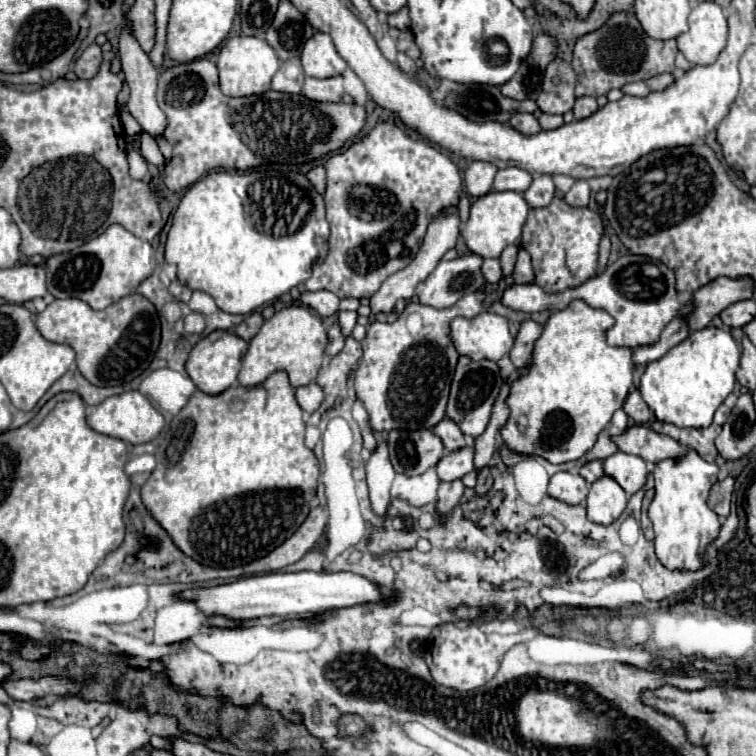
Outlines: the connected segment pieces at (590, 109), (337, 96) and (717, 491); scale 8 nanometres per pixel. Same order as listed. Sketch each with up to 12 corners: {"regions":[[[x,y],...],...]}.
{"regions":[[[581,96],[573,114],[577,120],[591,116],[597,110],[593,96]],[[343,76],[305,78],[301,94],[313,102],[339,102]],[[733,478],[717,482],[709,506],[725,520],[731,510]]]}

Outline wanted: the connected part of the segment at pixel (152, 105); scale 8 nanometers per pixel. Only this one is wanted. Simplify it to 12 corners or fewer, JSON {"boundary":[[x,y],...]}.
{"boundary":[[123,28],[119,58],[127,110],[155,140],[167,116],[155,100],[159,72]]}

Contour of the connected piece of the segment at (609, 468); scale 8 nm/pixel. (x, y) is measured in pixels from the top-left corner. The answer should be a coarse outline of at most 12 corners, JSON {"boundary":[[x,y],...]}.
{"boundary":[[615,452],[605,474],[629,496],[645,486],[647,468],[639,456]]}

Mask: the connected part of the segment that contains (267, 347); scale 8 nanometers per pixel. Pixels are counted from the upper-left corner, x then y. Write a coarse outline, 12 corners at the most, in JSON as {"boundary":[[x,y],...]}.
{"boundary":[[305,306],[283,308],[249,342],[239,384],[285,370],[317,376],[327,334]]}

